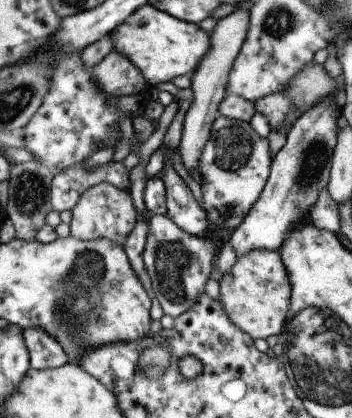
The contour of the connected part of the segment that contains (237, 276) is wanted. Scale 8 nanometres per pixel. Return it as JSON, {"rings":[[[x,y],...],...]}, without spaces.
{"rings":[[[253,249],[248,253],[240,254],[229,272],[222,274],[218,281],[220,305],[227,315],[227,318],[253,340],[256,338],[267,338],[271,334],[276,336],[282,332],[285,324],[286,310],[289,304],[290,288],[287,280],[287,273],[277,251],[269,249]]]}

